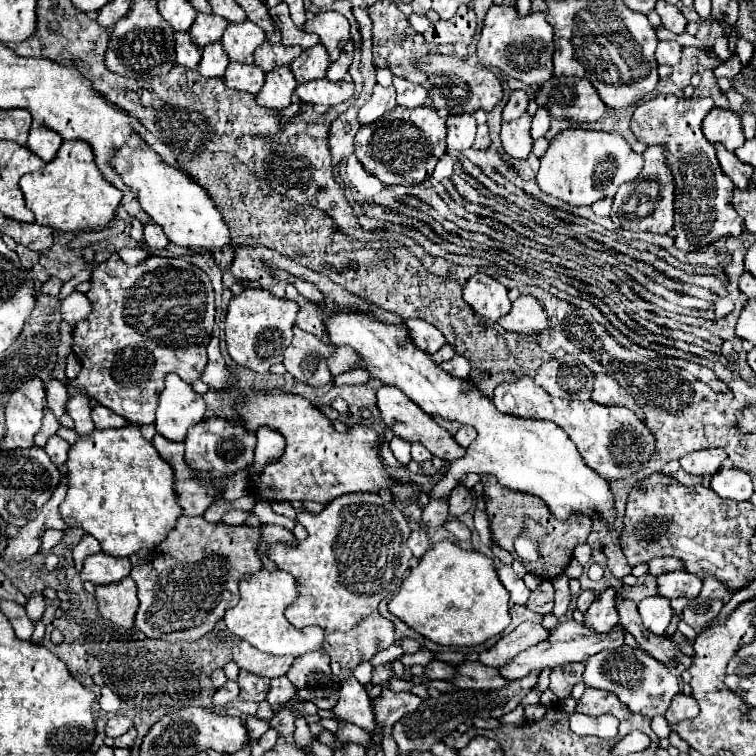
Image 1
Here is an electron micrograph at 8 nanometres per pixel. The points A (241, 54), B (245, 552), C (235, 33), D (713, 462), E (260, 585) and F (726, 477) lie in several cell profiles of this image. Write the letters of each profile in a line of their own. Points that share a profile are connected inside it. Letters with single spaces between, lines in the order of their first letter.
A C
B
D
E
F

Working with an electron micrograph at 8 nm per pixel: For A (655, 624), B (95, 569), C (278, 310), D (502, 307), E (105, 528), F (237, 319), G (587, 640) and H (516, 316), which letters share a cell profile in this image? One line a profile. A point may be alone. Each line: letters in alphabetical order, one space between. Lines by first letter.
A
B
C F
D
E
G
H

